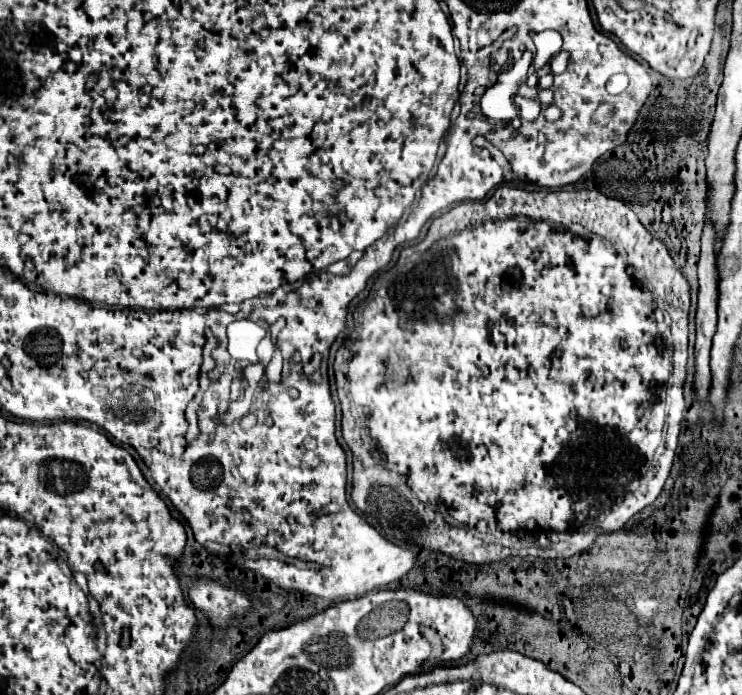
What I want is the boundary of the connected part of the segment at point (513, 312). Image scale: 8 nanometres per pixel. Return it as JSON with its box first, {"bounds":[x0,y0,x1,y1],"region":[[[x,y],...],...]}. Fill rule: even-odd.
{"bounds":[334,186,690,564],"region":[[[498,186],[496,192],[484,200],[484,202],[464,202],[452,208],[450,212],[442,214],[436,218],[426,234],[426,238],[414,246],[406,246],[400,252],[398,262],[382,272],[376,280],[376,294],[374,298],[364,306],[362,310],[362,330],[358,340],[350,344],[350,356],[346,362],[346,370],[342,370],[342,360],[334,364],[336,368],[336,386],[338,386],[338,396],[342,400],[342,434],[352,450],[352,464],[354,464],[354,478],[352,478],[352,500],[360,512],[366,516],[374,518],[378,526],[384,530],[388,538],[394,538],[404,544],[416,544],[420,548],[428,550],[438,550],[442,554],[448,554],[456,560],[468,562],[468,564],[490,564],[504,560],[508,556],[536,556],[536,558],[570,558],[578,552],[588,550],[594,540],[600,534],[612,534],[624,528],[624,524],[642,508],[652,504],[658,494],[662,492],[662,486],[670,474],[672,460],[674,460],[674,450],[678,444],[678,432],[680,432],[680,422],[684,414],[684,380],[686,380],[686,360],[688,360],[688,308],[690,308],[690,284],[682,276],[680,268],[674,264],[670,258],[666,246],[656,240],[636,218],[636,214],[616,198],[610,198],[598,190],[556,190],[556,192],[528,192],[512,186]]]}

